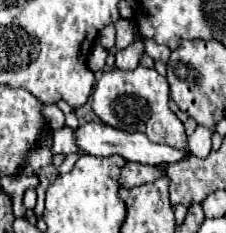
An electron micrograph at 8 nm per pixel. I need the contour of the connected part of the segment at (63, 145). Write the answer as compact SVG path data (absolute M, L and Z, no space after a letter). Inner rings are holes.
M64 126L58 132L54 132L54 144L52 144L50 150L54 154L72 154L72 152L78 152L78 148L74 148L74 130Z

